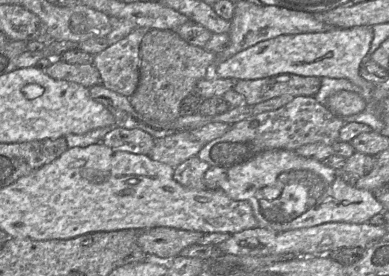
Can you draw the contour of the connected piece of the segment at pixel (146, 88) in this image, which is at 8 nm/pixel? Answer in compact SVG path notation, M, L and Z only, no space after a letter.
M150 29L140 44L140 80L129 101L144 118L170 124L180 117L180 103L194 92L196 83L213 73L215 62L214 53L187 43L173 30Z

